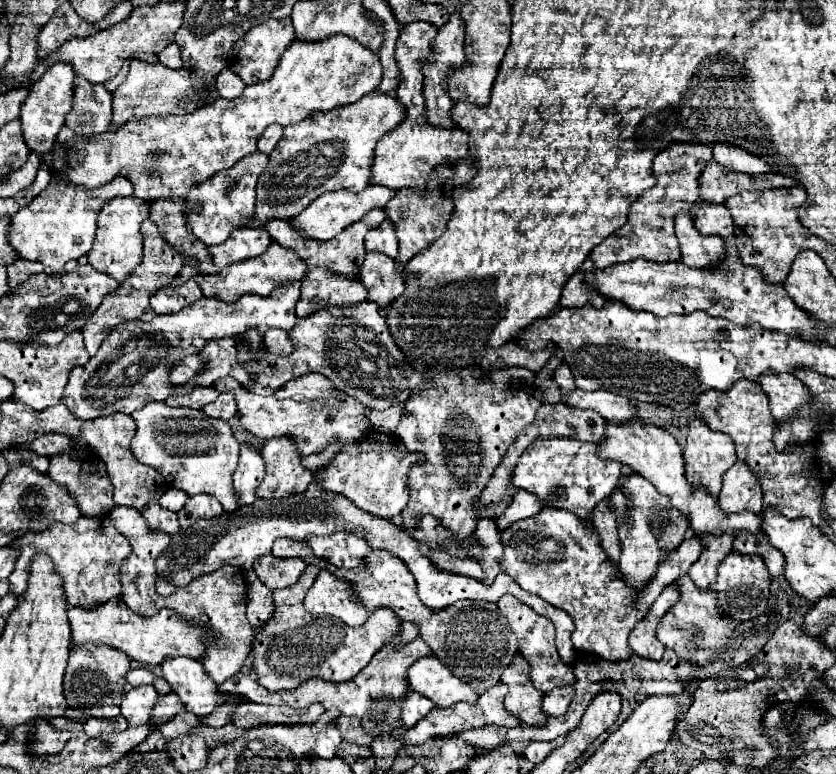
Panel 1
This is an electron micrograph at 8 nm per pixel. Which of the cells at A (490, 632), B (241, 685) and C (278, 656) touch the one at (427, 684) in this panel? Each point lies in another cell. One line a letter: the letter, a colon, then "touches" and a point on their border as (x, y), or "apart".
A: touches (449, 668)
B: touches (410, 665)
C: apart

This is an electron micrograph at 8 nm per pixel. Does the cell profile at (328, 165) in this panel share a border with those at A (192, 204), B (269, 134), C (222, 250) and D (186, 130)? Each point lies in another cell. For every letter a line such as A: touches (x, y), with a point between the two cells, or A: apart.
A: touches (256, 190)
B: touches (277, 142)
C: touches (255, 227)
D: touches (330, 109)

